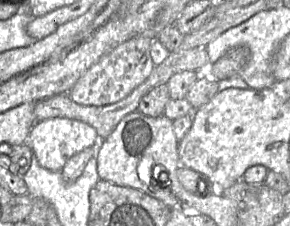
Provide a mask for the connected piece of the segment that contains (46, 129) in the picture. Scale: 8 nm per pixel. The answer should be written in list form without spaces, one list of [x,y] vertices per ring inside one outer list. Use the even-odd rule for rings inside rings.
[[[69,118],[36,121],[24,145],[29,146],[39,164],[50,171],[62,171],[75,154],[100,142],[92,126]]]

